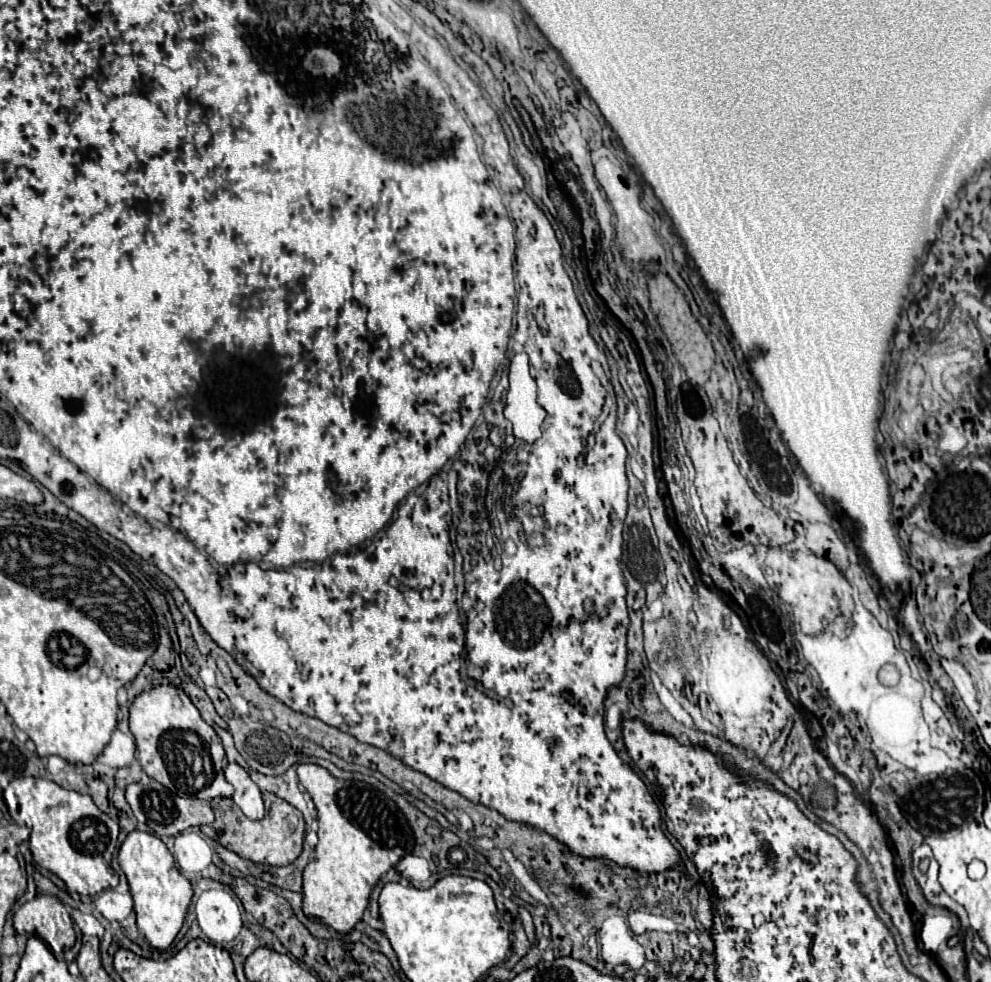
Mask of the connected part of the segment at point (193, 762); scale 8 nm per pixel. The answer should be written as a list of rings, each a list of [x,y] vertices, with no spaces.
[[[159,685],[137,695],[131,705],[129,729],[137,741],[137,759],[143,771],[165,785],[173,795],[197,797],[203,801],[233,795],[233,785],[227,783],[223,775],[227,759],[221,739],[213,727],[203,721],[183,689]]]

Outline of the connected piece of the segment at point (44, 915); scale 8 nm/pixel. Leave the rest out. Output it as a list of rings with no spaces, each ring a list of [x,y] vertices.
[[[37,895],[21,905],[13,915],[13,925],[19,935],[27,933],[43,939],[55,953],[75,945],[73,921],[55,895]]]

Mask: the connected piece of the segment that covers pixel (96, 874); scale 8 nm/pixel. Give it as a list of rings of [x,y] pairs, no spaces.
[[[15,777],[3,794],[12,820],[21,821],[31,829],[29,849],[37,865],[55,873],[81,897],[93,897],[119,883],[119,875],[111,867],[119,825],[89,795],[63,789],[43,777]]]

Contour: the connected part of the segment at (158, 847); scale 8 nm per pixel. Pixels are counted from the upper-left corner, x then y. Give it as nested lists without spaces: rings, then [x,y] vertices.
[[[137,829],[131,831],[119,849],[117,861],[129,881],[129,889],[135,901],[139,933],[151,943],[151,947],[161,951],[167,949],[185,921],[193,897],[191,883],[179,873],[169,849],[153,833],[145,833]]]

